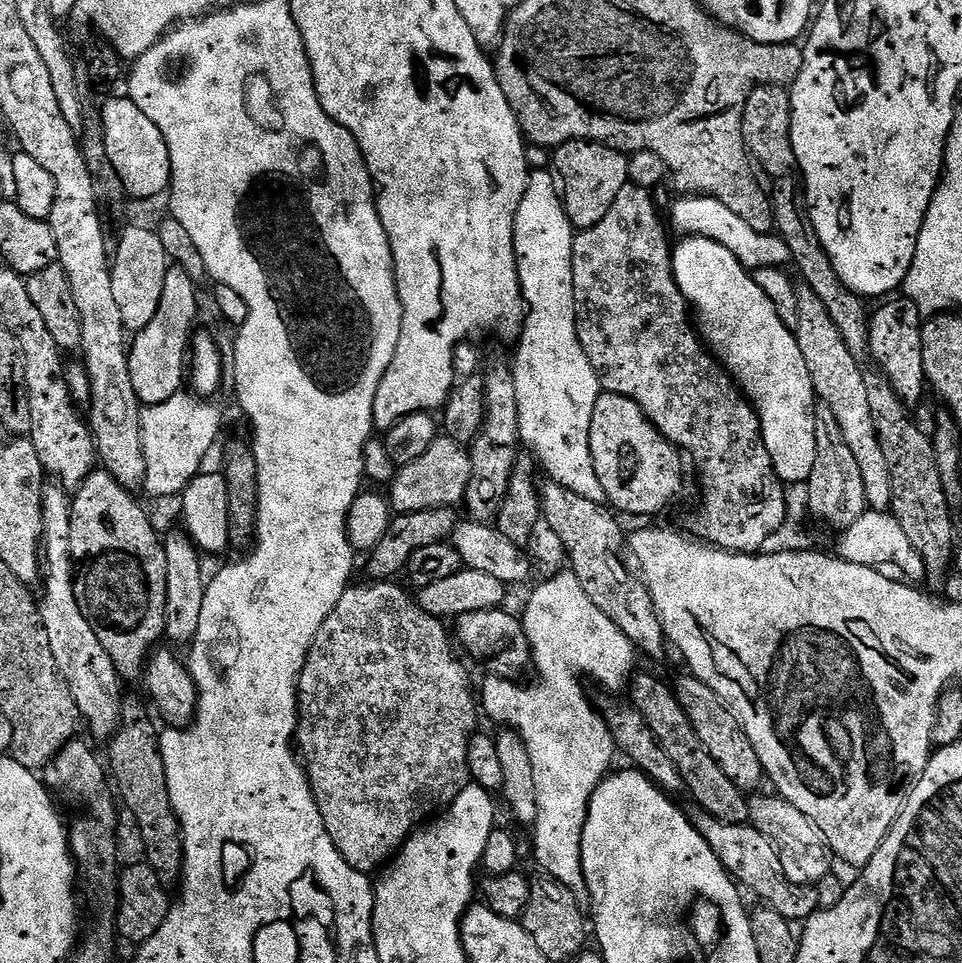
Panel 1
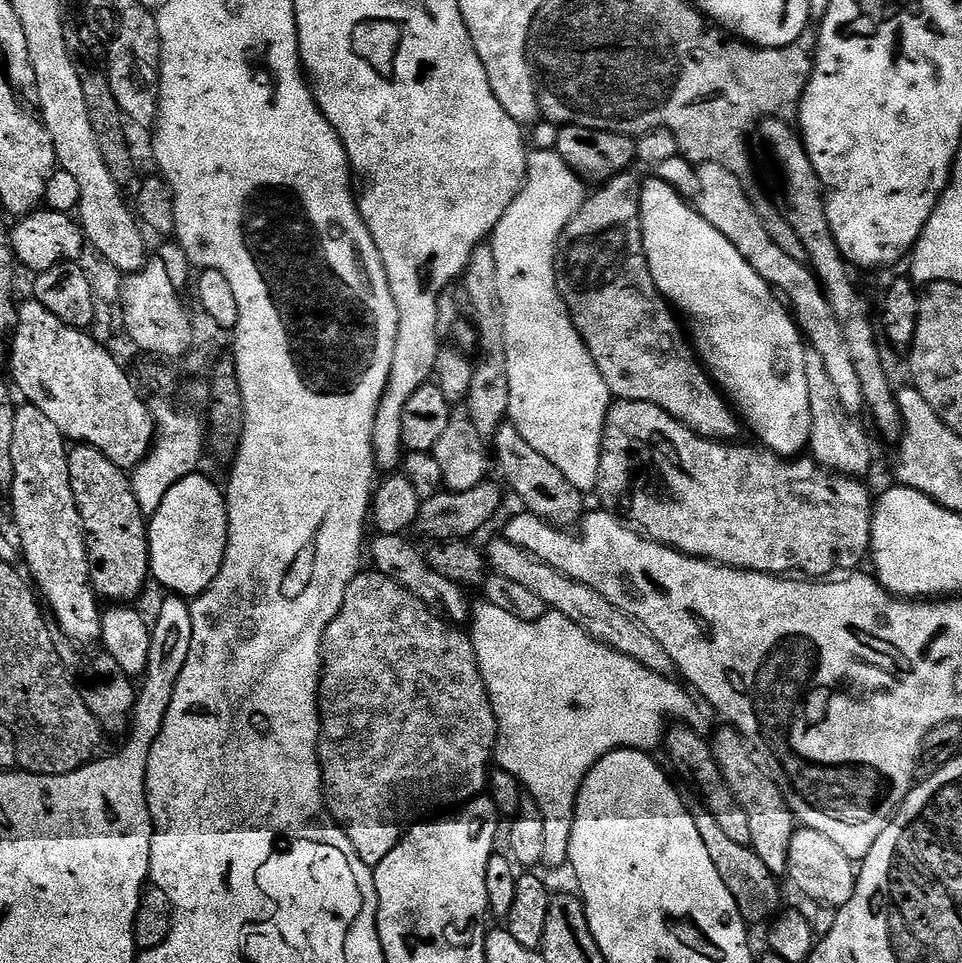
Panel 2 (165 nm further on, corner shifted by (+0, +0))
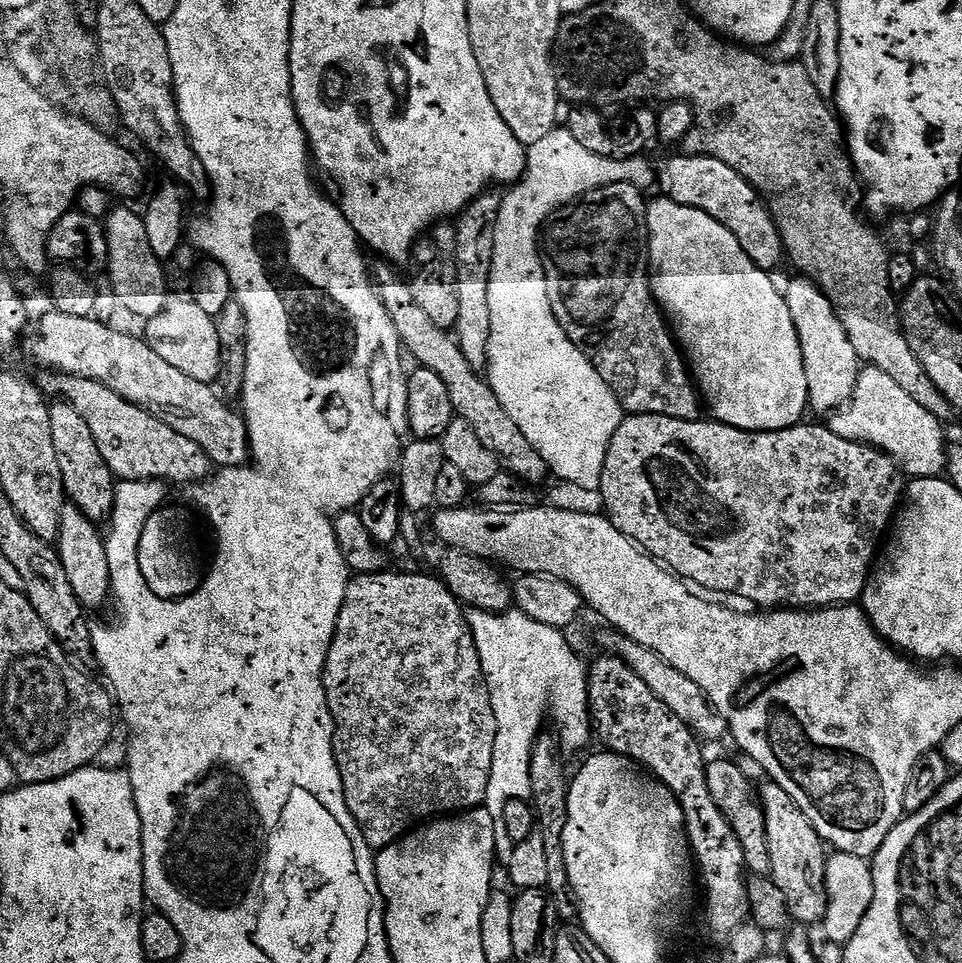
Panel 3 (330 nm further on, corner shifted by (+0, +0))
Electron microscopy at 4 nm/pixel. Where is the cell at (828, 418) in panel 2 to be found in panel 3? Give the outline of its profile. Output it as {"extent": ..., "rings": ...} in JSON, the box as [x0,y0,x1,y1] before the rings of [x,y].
{"extent":[784,278,861,414],"rings":[[[792,278],[784,295],[790,306],[790,318],[794,318],[794,330],[798,330],[798,342],[802,346],[802,366],[806,366],[808,407],[814,413],[831,414],[844,407],[854,394],[854,386],[860,377],[861,362],[854,354],[854,345],[846,338],[846,326],[838,318],[830,298],[813,280]]]}

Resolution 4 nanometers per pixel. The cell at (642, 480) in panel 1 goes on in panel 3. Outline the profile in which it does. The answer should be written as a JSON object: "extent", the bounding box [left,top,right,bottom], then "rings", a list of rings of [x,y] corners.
{"extent":[598,415,906,610],"rings":[[[625,415],[618,430],[614,430],[614,438],[610,438],[610,446],[606,450],[606,462],[598,493],[599,499],[604,499],[603,511],[622,534],[630,537],[649,556],[659,560],[677,576],[693,585],[696,583],[697,589],[729,592],[732,596],[749,600],[752,603],[749,605],[760,610],[815,610],[838,604],[856,604],[863,597],[878,549],[902,503],[906,477],[900,471],[899,464],[880,449],[871,448],[858,440],[838,438],[838,434],[831,432],[823,423],[808,423],[801,422],[777,432],[747,432],[712,418],[680,420],[676,416]]]}

